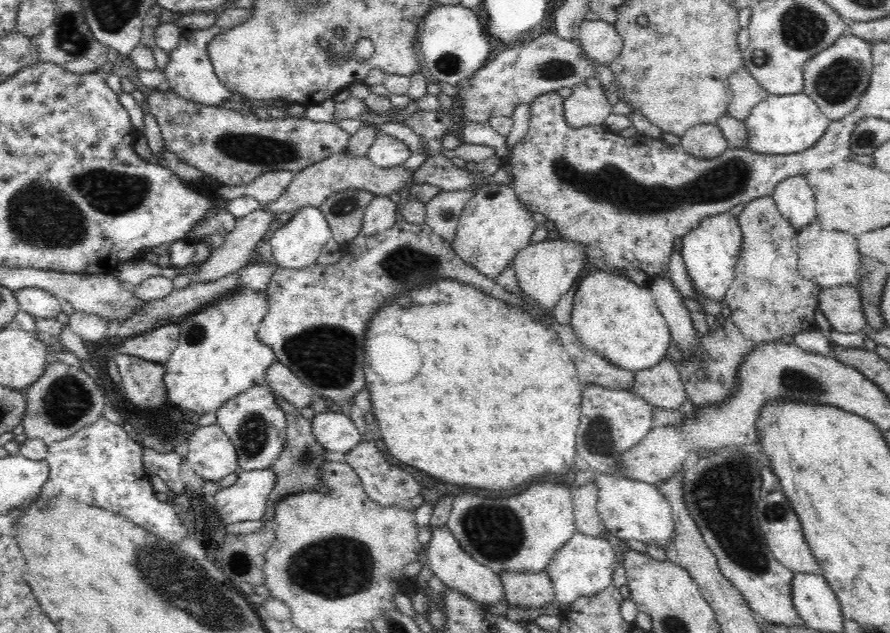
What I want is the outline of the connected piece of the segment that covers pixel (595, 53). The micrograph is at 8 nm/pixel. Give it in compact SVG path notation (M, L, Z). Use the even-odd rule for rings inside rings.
M600 19L584 21L578 38L589 58L606 65L611 63L623 49L622 37L614 29L614 24Z

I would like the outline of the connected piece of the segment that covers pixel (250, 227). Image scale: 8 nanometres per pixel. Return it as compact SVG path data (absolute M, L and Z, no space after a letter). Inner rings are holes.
M261 207L239 218L234 230L226 235L225 241L207 258L199 271L191 276L191 282L212 282L248 265L251 254L255 252L258 242L262 241L273 217L273 212Z

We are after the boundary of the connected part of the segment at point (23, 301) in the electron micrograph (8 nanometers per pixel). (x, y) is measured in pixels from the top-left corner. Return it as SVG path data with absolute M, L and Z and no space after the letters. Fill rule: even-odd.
M28 287L15 293L19 308L36 319L56 318L60 314L59 299L43 288Z

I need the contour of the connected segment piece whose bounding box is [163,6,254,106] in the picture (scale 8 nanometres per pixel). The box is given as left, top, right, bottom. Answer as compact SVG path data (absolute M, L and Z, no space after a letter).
M222 8L221 13L218 14L218 20L212 28L206 30L182 30L178 46L169 52L169 62L163 71L165 80L168 81L169 90L181 96L184 100L190 102L197 102L197 104L206 104L208 106L224 105L224 102L232 99L232 91L226 88L217 77L210 57L208 56L208 42L214 36L224 33L238 24L248 22L254 16L252 8Z

